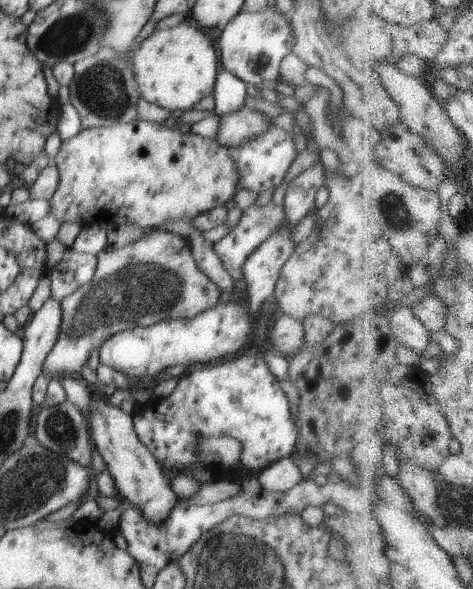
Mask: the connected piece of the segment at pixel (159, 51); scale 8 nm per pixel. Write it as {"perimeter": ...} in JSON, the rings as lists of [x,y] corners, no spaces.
{"perimeter":[[[186,20],[172,28],[155,30],[134,50],[131,62],[142,98],[168,108],[170,112],[189,111],[215,90],[218,58],[214,48],[200,27],[196,28]]]}

